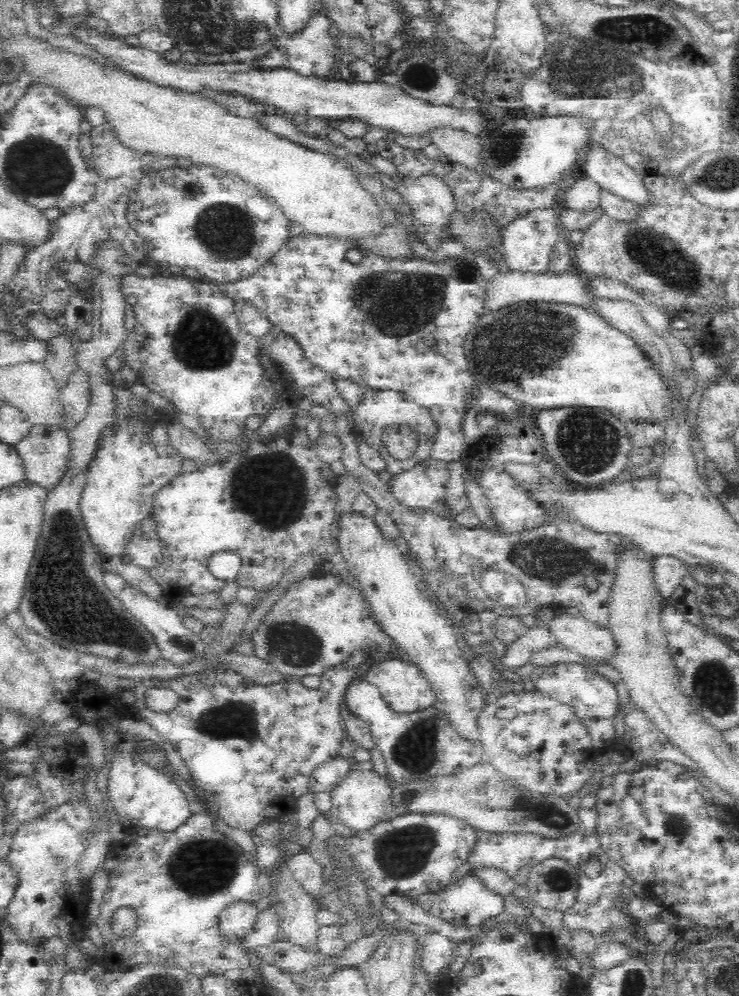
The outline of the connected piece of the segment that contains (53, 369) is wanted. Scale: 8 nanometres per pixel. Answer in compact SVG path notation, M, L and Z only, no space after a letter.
M63 336L50 338L46 343L48 343L48 356L42 363L60 390L78 368L75 359L76 347Z

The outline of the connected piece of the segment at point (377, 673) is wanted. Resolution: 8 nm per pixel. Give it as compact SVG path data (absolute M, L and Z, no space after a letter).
M384 657L373 665L370 665L362 677L373 685L376 685L382 698L392 710L398 713L417 712L436 705L435 694L432 692L428 681L421 670L418 670L412 662L404 662L400 658Z

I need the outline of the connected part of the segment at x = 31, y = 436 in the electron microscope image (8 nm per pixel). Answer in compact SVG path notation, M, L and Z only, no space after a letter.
M33 425L18 444L14 446L25 468L25 478L42 488L51 490L64 476L69 460L69 436L60 427L45 425Z

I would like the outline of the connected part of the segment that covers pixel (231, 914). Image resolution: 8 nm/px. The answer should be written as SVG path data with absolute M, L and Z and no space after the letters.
M248 902L229 904L218 915L220 932L231 942L240 944L259 916L261 905Z

